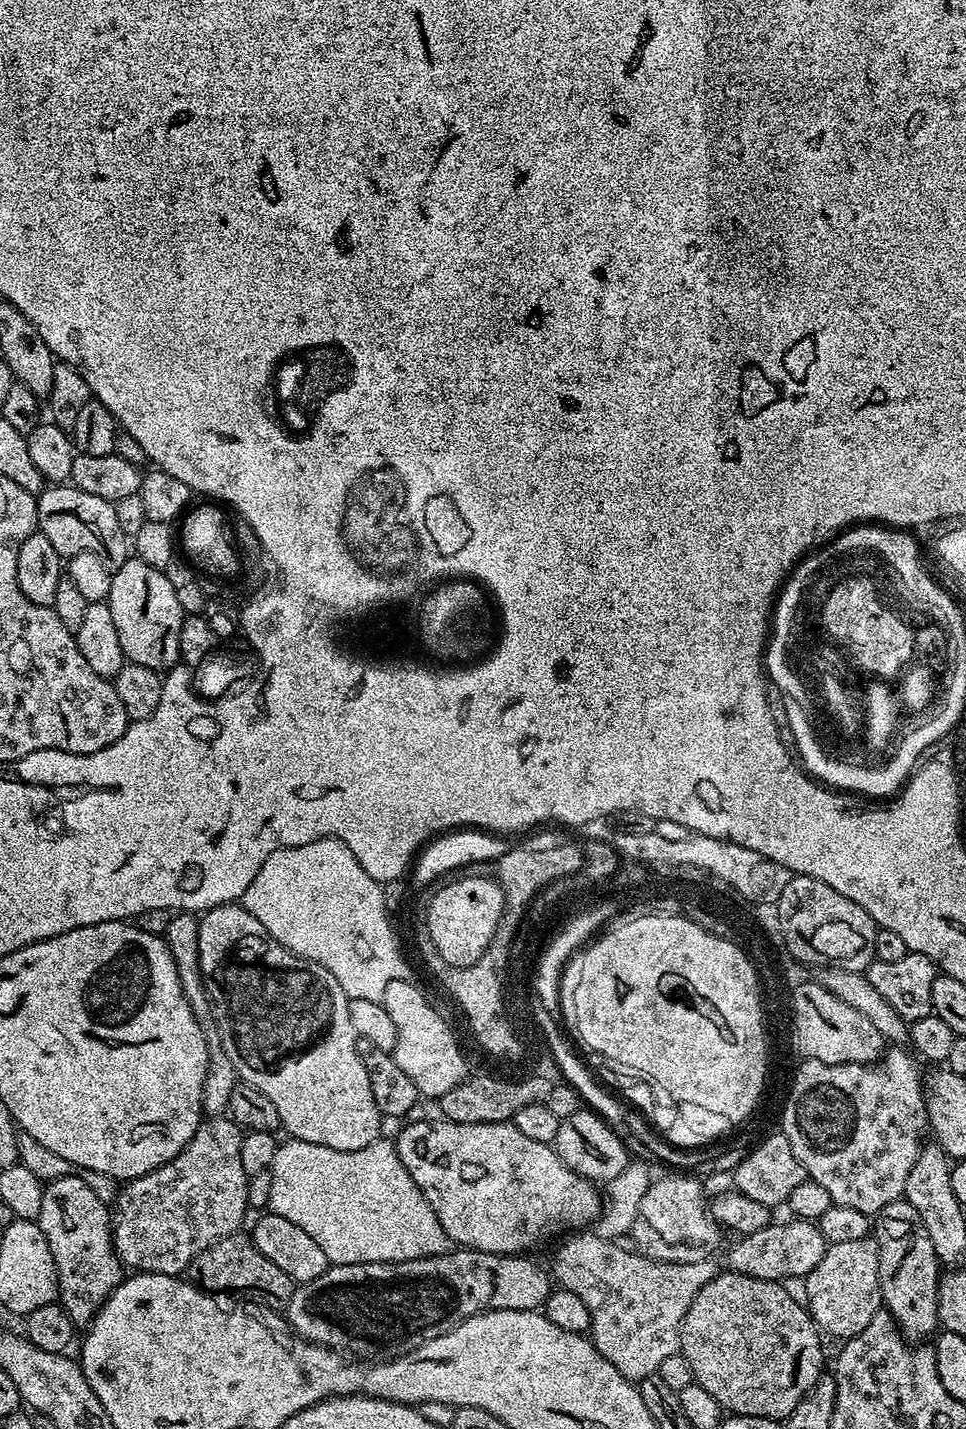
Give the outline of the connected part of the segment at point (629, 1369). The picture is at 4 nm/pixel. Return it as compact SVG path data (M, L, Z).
M592 1230L573 1233L566 1239L557 1248L550 1268L561 1287L570 1289L578 1298L582 1298L582 1302L586 1302L586 1310L590 1310L592 1319L592 1343L628 1380L641 1382L655 1377L662 1362L677 1355L680 1327L686 1310L690 1310L690 1302L694 1302L698 1290L702 1290L702 1286L706 1286L718 1274L715 1259L700 1258L695 1261L697 1264L667 1264L664 1260L647 1260L636 1252L619 1248L619 1243L604 1239Z

